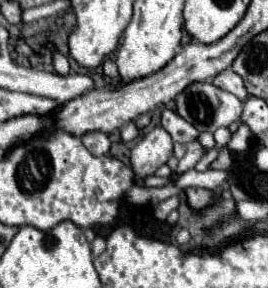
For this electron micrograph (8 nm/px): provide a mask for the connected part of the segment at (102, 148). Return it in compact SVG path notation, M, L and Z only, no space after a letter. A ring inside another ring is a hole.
M99 130L83 134L81 140L83 140L83 144L87 146L87 150L91 150L91 154L95 154L95 156L107 154L107 152L109 152L109 146L111 146L107 134L105 134L105 132L99 132Z

